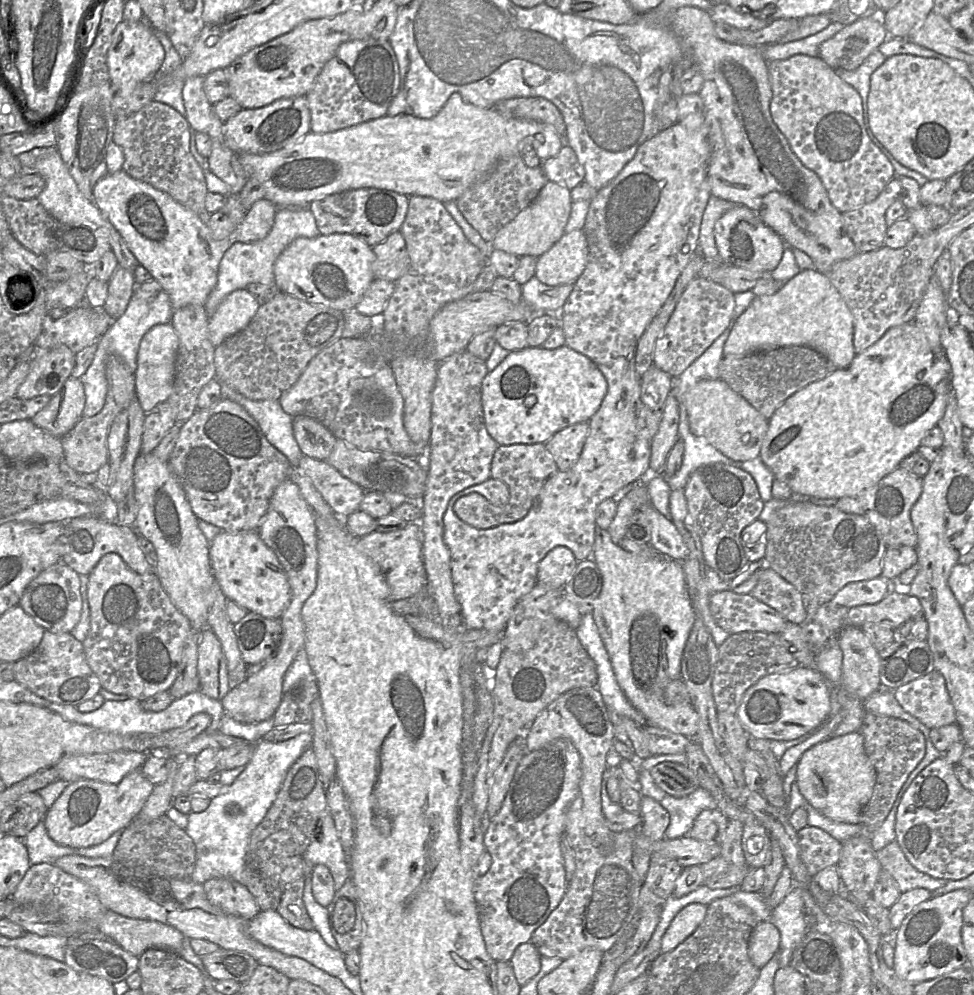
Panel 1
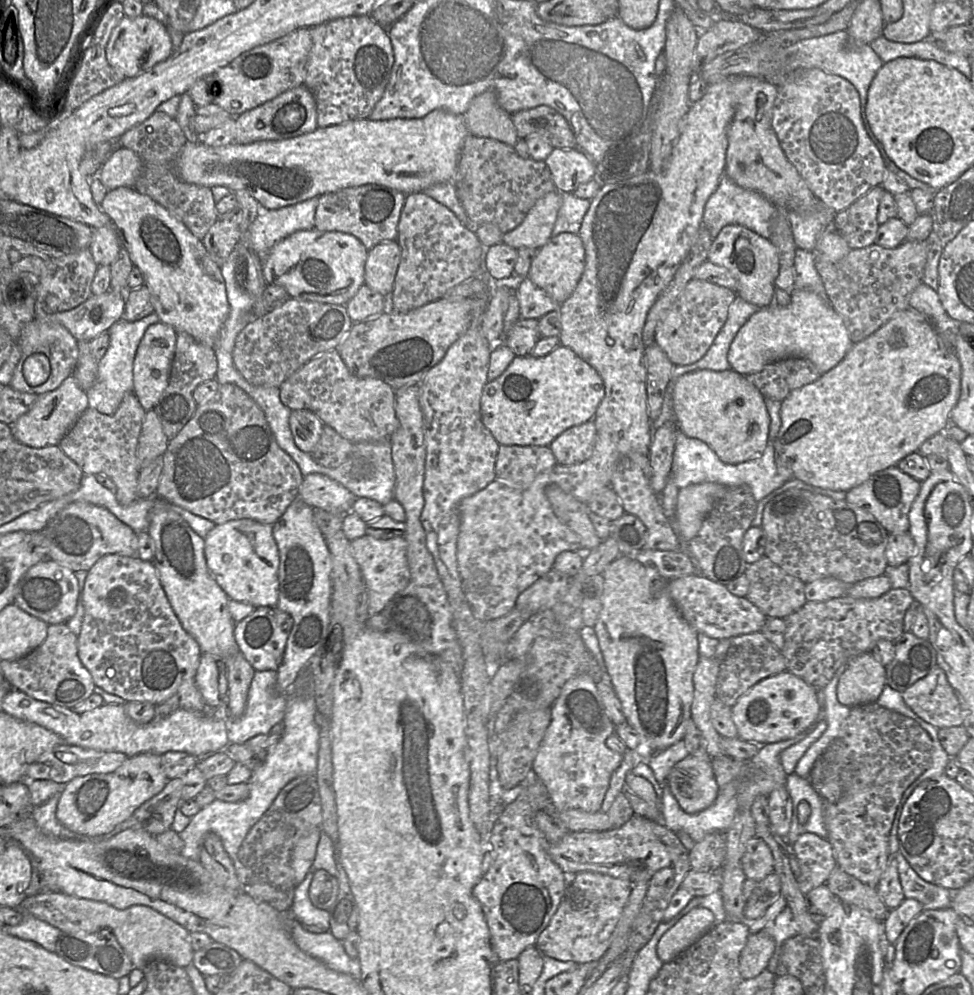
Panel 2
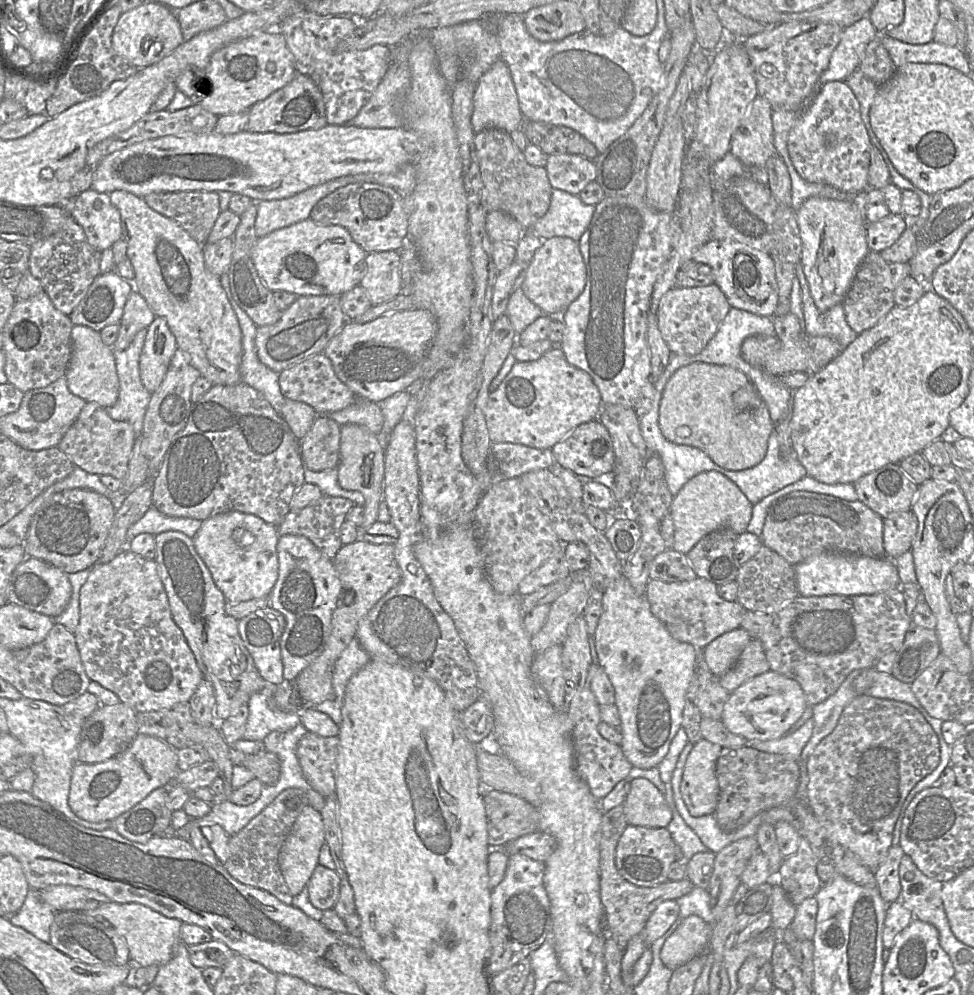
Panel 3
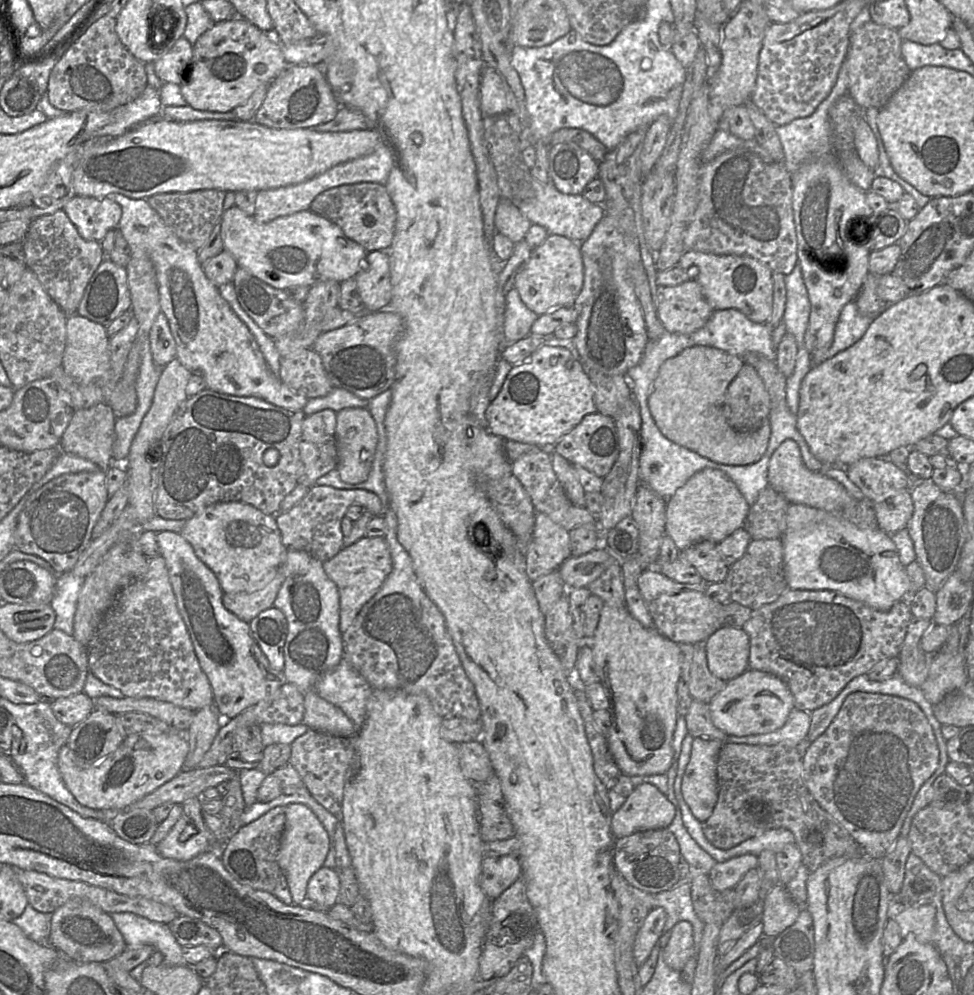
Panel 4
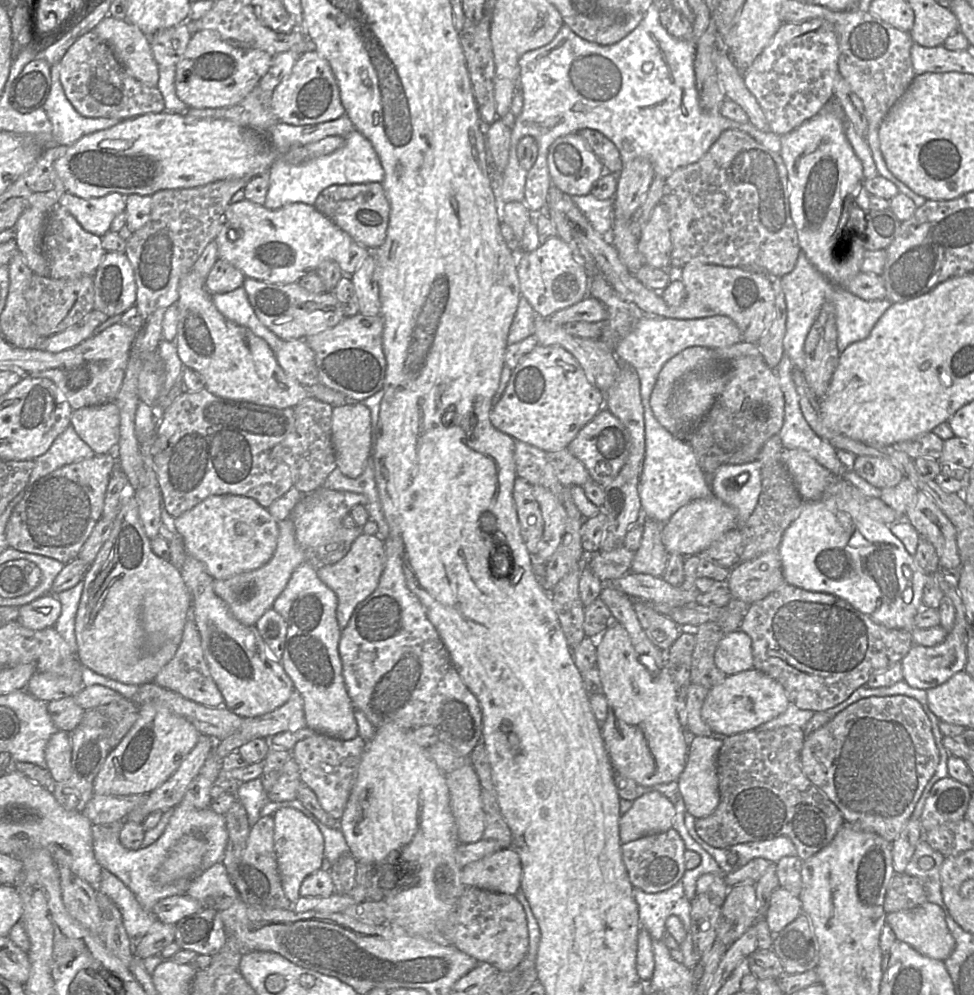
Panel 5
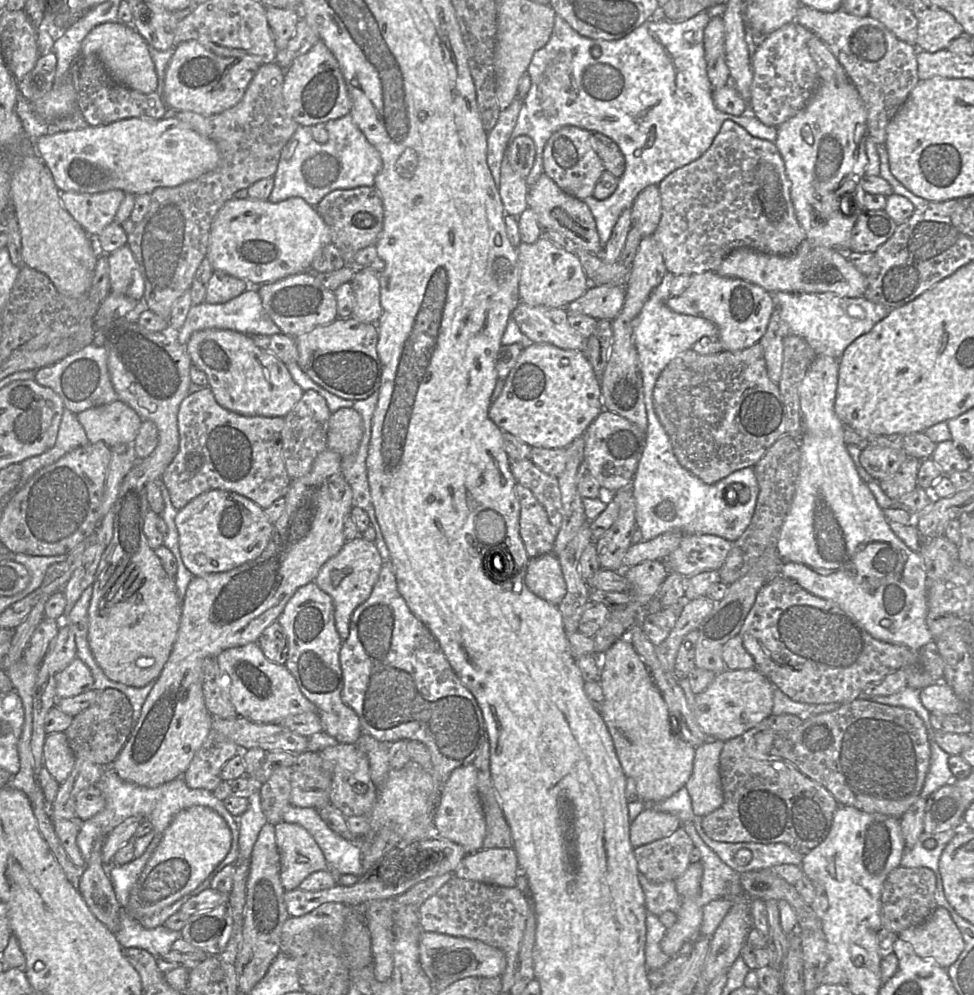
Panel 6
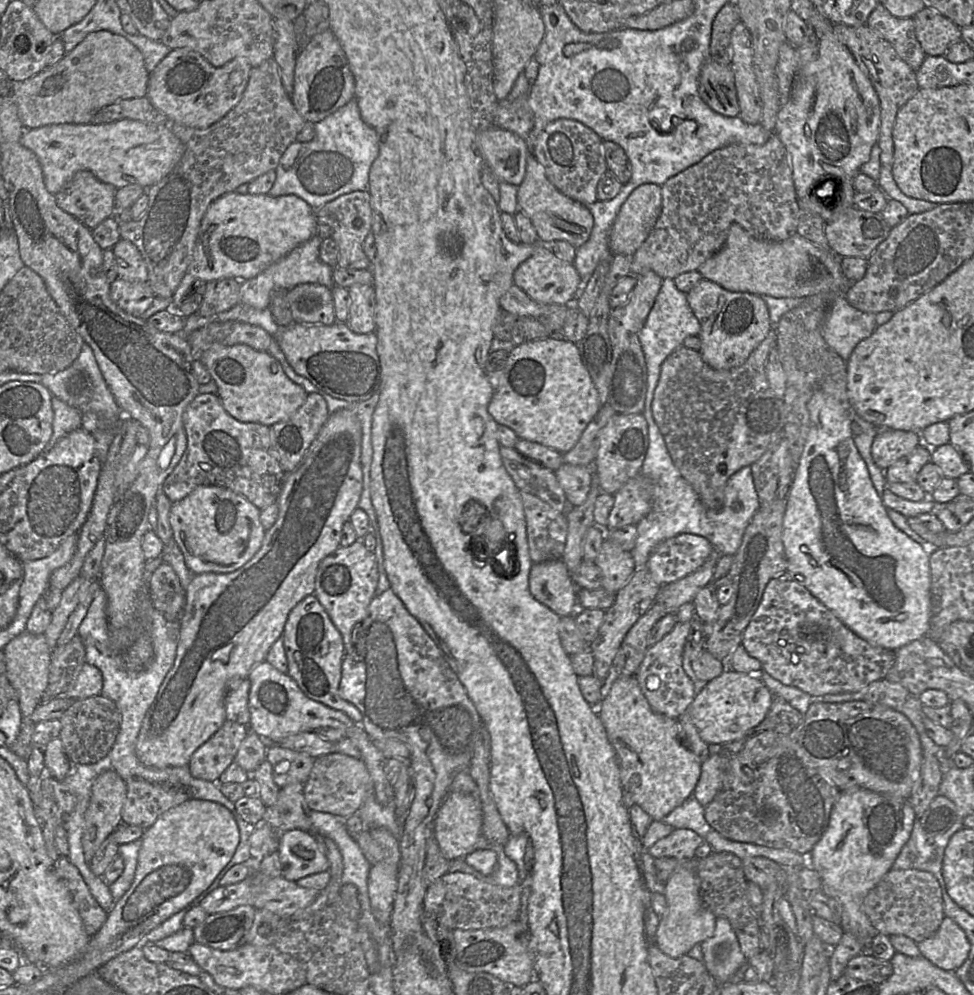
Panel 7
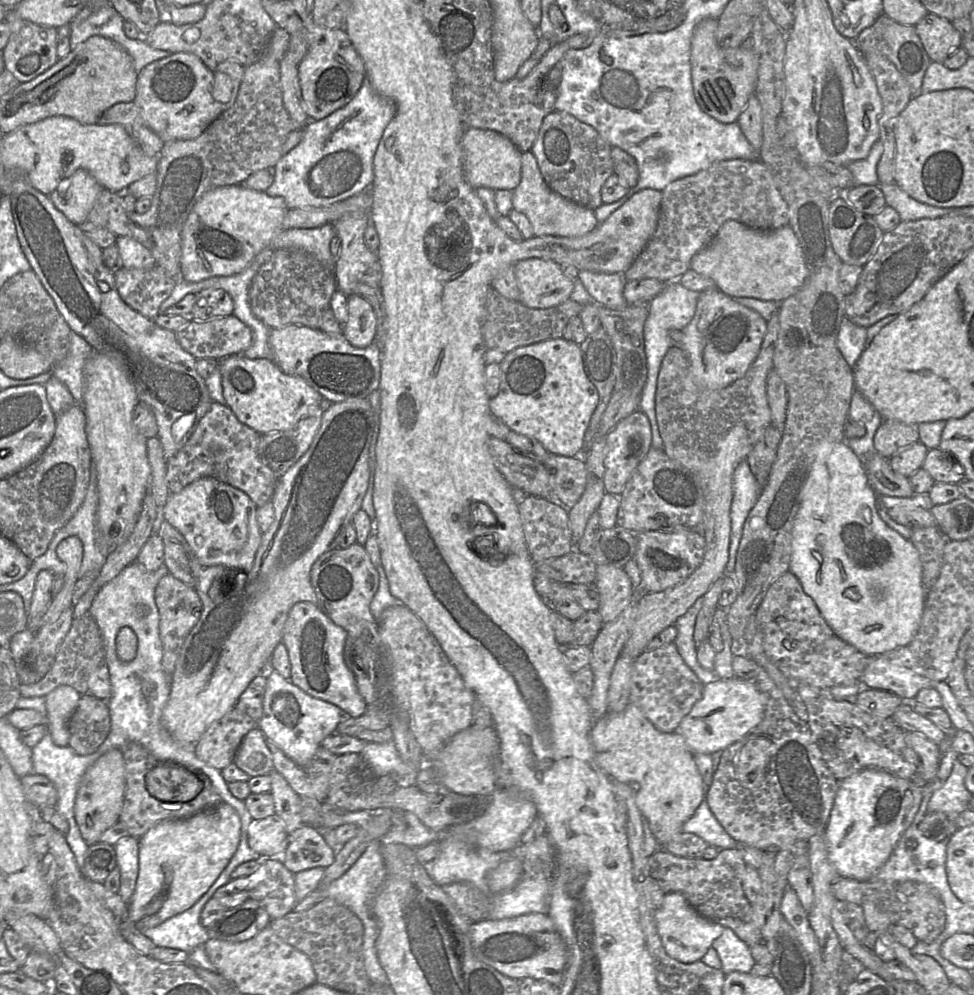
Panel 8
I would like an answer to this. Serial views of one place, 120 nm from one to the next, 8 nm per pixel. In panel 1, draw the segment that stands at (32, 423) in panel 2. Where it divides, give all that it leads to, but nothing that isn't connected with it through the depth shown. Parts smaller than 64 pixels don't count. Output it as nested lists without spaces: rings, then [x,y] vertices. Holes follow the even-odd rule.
[[[69,377],[31,421],[35,426],[61,438],[80,420],[84,406],[83,384],[79,378]]]

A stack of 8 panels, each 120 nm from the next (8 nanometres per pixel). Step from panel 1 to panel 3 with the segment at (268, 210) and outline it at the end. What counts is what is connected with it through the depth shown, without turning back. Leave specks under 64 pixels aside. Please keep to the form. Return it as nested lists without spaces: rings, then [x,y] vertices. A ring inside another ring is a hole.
[[[115,190],[109,193],[109,196],[112,204],[120,211],[122,238],[127,243],[127,257],[135,271],[135,289],[144,297],[154,314],[167,321],[178,348],[187,355],[201,376],[213,385],[231,386],[241,383],[241,328],[219,277],[212,274],[205,265],[202,244],[193,239],[174,220],[151,209],[143,197],[124,190]]]

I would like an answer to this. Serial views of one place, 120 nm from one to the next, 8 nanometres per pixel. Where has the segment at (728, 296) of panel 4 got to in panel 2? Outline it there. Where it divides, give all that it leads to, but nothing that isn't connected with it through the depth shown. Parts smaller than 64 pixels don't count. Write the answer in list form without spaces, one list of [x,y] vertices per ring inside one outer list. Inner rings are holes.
[[[737,224],[724,226],[713,240],[707,261],[727,268],[737,281],[736,295],[760,308],[771,305],[780,262],[777,249],[768,238]]]

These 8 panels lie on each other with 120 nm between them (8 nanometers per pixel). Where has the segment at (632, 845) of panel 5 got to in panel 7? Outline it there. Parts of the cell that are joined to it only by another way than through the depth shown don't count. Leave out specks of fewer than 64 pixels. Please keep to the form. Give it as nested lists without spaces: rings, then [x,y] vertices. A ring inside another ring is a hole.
[[[674,829],[671,834],[655,842],[647,852],[653,858],[674,857],[678,859],[694,858],[695,850],[704,839],[690,829]]]

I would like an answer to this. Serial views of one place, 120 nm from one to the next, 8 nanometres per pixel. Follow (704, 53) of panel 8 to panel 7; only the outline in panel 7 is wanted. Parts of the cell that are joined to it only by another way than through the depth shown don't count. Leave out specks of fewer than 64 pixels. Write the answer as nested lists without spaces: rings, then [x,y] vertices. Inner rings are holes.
[[[708,59],[700,71],[698,92],[715,112],[728,117],[739,115],[735,77],[730,66]]]

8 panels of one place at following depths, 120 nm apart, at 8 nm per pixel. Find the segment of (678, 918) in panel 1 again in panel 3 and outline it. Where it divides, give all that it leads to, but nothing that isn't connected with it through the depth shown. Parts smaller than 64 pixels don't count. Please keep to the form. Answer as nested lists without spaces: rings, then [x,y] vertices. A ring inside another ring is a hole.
[[[696,915],[683,919],[660,951],[663,964],[675,970],[709,949],[712,926]]]

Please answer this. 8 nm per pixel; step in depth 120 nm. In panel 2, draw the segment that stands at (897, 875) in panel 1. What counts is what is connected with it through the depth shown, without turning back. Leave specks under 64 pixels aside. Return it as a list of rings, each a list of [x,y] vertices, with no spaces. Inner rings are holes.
[[[898,851],[894,855],[897,861],[897,871],[899,882],[905,898],[915,899],[922,904],[923,910],[936,910],[950,907],[951,891],[933,883],[926,882],[911,868],[902,854]]]

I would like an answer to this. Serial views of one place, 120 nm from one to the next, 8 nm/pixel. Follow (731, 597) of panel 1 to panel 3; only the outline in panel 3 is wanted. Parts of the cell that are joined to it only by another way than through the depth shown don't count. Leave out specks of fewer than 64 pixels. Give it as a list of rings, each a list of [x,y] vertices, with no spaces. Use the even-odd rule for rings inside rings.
[[[701,577],[679,582],[649,579],[645,597],[652,613],[664,624],[671,636],[678,641],[690,643],[697,649],[703,649],[720,635],[741,627],[746,611],[739,602],[723,599],[718,594],[718,586]]]

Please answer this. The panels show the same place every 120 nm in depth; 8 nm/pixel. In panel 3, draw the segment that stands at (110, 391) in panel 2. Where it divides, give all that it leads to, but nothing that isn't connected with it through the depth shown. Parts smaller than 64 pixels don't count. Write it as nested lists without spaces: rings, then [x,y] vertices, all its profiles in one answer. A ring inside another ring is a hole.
[[[143,329],[136,334],[126,349],[113,348],[119,379],[119,396],[113,406],[106,408],[112,419],[129,422],[136,437],[142,435],[144,417],[152,396],[142,384],[139,371],[145,336],[146,329]]]

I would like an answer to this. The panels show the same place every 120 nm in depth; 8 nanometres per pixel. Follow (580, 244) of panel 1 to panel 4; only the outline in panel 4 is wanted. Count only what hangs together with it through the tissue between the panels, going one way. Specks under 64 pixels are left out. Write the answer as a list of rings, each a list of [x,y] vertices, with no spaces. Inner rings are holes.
[[[549,234],[532,250],[528,263],[516,277],[514,288],[525,305],[540,316],[562,307],[573,307],[583,283],[584,265],[579,244],[565,236]]]

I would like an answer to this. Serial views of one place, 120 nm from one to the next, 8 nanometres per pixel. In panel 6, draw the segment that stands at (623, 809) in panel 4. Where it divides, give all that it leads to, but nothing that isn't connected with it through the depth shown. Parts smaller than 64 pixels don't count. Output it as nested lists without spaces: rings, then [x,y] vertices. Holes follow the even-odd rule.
[[[645,808],[630,823],[630,843],[636,848],[667,837],[679,827],[681,827],[681,822],[675,815]]]

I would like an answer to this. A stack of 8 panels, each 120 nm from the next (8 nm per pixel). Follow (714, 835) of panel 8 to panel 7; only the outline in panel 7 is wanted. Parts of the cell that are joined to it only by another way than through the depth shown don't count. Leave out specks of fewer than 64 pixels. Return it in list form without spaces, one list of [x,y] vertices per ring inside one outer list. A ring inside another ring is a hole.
[[[692,794],[680,806],[673,809],[664,819],[674,829],[690,829],[703,839],[713,829],[704,817],[704,806]]]

